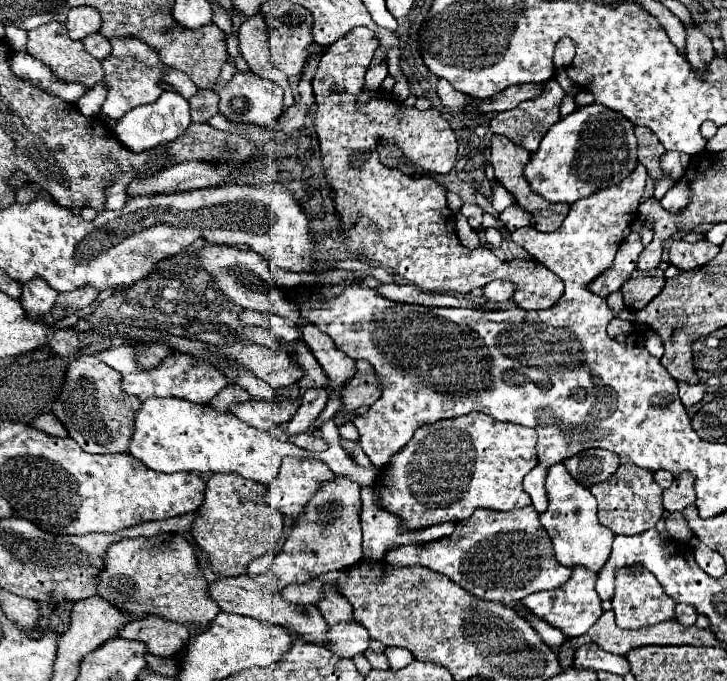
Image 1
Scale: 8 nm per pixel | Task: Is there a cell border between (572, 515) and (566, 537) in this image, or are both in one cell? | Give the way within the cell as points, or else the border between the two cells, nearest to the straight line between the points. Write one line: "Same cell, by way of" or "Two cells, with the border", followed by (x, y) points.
Same cell, by way of (569, 526)

